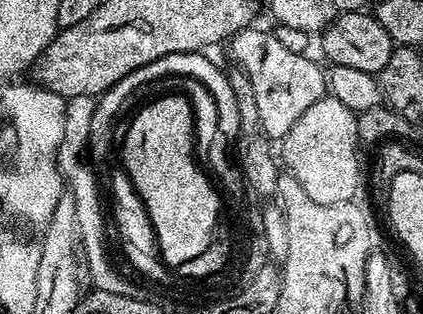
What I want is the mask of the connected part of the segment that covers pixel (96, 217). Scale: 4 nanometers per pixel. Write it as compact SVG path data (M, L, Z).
M89 95L71 98L66 102L63 137L57 150L57 167L60 170L62 180L66 183L69 194L75 201L77 220L81 230L81 253L84 264L85 261L87 263L89 277L93 283L91 285L98 291L135 297L137 291L132 284L134 282L130 278L118 273L116 266L111 262L110 254L107 255L105 247L105 219L103 217L99 185L96 177L98 174L86 157L91 120L95 107L96 100Z

